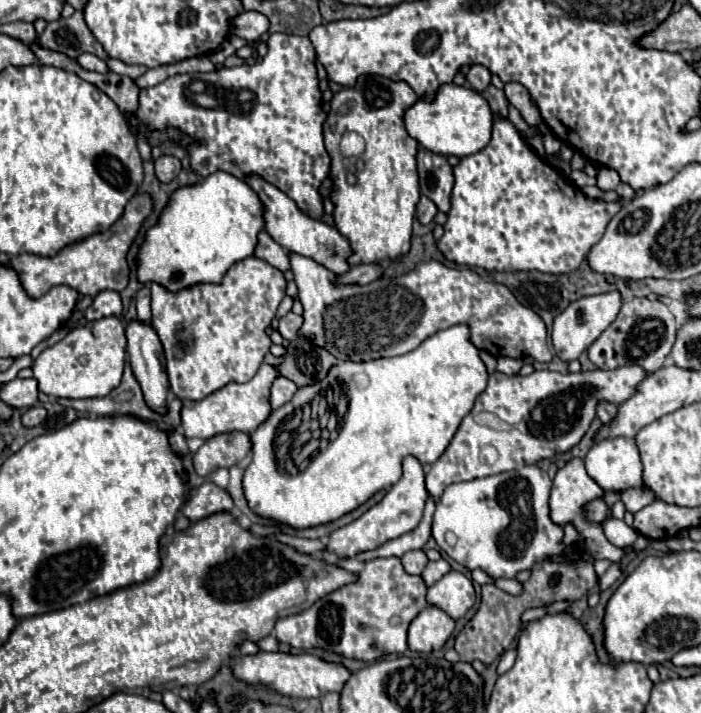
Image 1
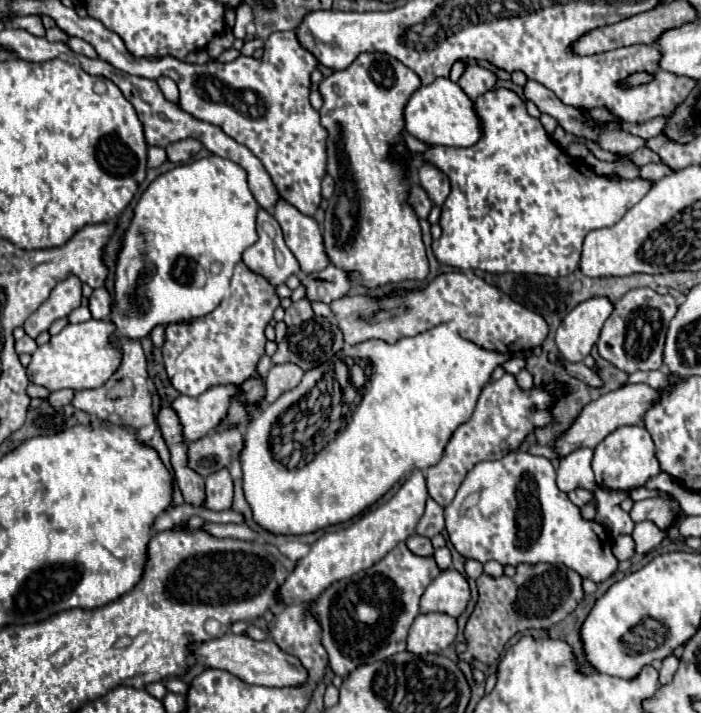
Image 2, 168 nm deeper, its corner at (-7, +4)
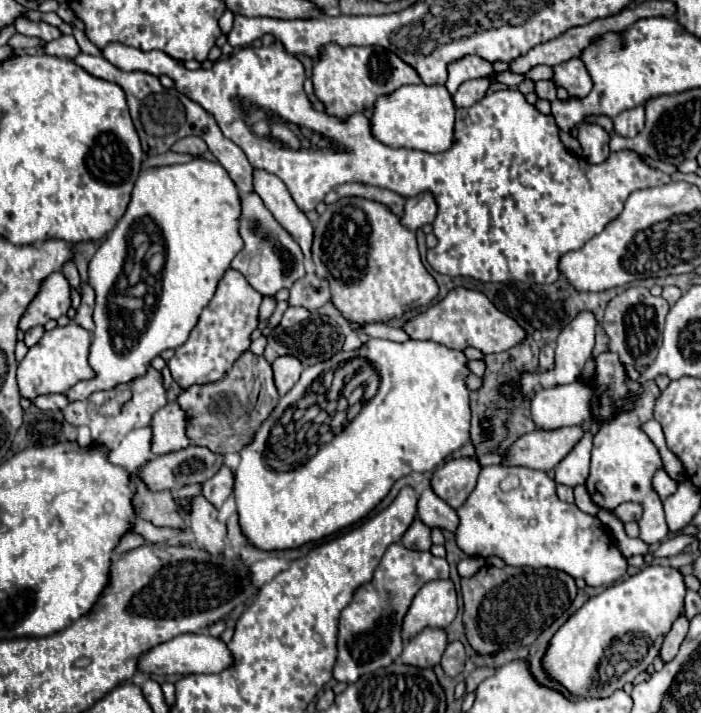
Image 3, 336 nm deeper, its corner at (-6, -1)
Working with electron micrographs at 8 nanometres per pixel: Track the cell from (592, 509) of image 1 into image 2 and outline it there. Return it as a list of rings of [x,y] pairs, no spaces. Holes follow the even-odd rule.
[[[584,489],[570,491],[568,497],[570,497],[570,501],[572,501],[574,505],[578,505],[578,507],[584,507],[584,505],[588,505],[588,503],[594,501],[594,493],[592,493],[592,491],[584,491]]]

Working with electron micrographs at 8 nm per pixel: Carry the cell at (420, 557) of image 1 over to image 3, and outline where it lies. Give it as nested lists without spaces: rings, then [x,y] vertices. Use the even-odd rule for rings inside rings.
[[[419,518],[413,520],[413,524],[409,526],[409,530],[405,532],[401,544],[405,548],[411,548],[411,550],[429,550],[431,548],[431,536],[429,536],[429,526],[425,526]]]

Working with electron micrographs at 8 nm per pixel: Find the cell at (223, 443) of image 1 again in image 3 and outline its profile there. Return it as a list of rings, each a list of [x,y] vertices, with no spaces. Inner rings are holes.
[[[189,444],[183,450],[155,456],[143,464],[139,476],[149,490],[171,490],[173,486],[203,484],[223,464],[223,456],[213,454],[209,448]]]

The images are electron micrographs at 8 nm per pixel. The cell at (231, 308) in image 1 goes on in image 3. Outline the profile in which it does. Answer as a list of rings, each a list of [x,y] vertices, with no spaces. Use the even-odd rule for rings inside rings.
[[[227,270],[217,284],[217,292],[211,302],[203,308],[199,322],[189,332],[185,344],[175,350],[175,356],[167,362],[173,374],[173,380],[181,388],[191,384],[207,384],[221,380],[231,364],[239,358],[241,352],[249,350],[249,334],[257,328],[257,310],[261,304],[261,294],[249,286],[245,276],[235,270]]]

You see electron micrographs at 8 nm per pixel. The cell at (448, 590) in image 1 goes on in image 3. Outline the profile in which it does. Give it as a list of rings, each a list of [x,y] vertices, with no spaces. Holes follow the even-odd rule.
[[[451,580],[427,582],[413,598],[405,618],[401,636],[409,642],[423,628],[445,628],[457,614],[457,594]]]

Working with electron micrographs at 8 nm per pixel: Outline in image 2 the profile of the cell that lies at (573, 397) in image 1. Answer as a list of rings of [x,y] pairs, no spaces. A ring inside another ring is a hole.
[[[506,373],[498,381],[488,383],[480,393],[480,399],[476,403],[476,409],[474,409],[470,421],[466,421],[464,425],[460,425],[454,431],[452,439],[448,441],[448,445],[444,449],[444,457],[440,459],[440,463],[426,469],[430,497],[436,503],[440,503],[442,507],[446,507],[454,499],[460,483],[464,481],[464,475],[476,463],[502,459],[506,453],[516,451],[524,443],[524,439],[530,433],[534,433],[534,429],[554,423],[552,409],[554,409],[556,401],[558,399],[552,395],[548,385],[536,385],[536,387],[524,391],[518,387],[514,375],[510,375],[510,373]]]

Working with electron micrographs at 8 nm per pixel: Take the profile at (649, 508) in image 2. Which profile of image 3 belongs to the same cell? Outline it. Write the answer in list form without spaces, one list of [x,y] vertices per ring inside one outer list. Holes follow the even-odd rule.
[[[625,502],[625,504],[619,504],[613,514],[621,520],[621,522],[629,522],[629,520],[635,520],[641,516],[641,508],[639,504],[631,504],[631,502]]]

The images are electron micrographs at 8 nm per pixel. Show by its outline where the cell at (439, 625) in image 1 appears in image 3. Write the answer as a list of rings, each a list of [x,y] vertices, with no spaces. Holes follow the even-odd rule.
[[[425,628],[405,644],[401,660],[403,664],[409,666],[433,668],[439,664],[445,646],[447,646],[447,636],[441,628]]]

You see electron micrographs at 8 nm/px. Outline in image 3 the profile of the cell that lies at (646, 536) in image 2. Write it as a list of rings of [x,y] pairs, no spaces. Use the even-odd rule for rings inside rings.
[[[605,350],[599,356],[593,356],[593,362],[595,362],[595,370],[593,370],[593,376],[587,378],[587,384],[591,386],[591,392],[593,392],[591,414],[599,422],[599,432],[595,434],[595,440],[593,440],[591,472],[585,482],[585,488],[591,500],[605,510],[613,510],[621,502],[641,504],[643,514],[637,522],[641,530],[641,540],[647,544],[659,544],[669,534],[665,524],[663,504],[657,492],[653,490],[653,474],[663,464],[661,464],[661,454],[657,446],[649,440],[649,436],[641,430],[641,426],[653,418],[653,406],[661,390],[655,380],[647,380],[643,384],[631,380],[619,356],[611,350]],[[629,392],[641,392],[641,396],[635,400],[631,410],[623,410],[621,406],[613,404],[613,400],[623,400],[625,394]]]

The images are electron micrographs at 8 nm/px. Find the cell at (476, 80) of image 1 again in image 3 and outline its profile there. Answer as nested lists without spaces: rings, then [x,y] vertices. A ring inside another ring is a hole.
[[[477,78],[477,80],[467,80],[459,86],[459,90],[453,94],[453,102],[457,108],[469,108],[475,102],[479,102],[489,88],[487,78]]]

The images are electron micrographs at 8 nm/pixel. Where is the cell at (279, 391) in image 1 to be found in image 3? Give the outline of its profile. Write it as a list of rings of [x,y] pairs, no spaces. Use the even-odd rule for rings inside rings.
[[[279,356],[273,362],[275,386],[279,390],[279,396],[285,396],[293,388],[293,384],[299,380],[301,370],[303,370],[303,364],[295,356]]]

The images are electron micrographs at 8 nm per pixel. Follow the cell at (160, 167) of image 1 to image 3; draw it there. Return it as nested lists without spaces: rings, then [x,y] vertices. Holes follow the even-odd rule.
[[[185,136],[185,138],[177,140],[171,150],[173,152],[185,152],[191,156],[203,156],[207,152],[207,144],[199,136]]]

